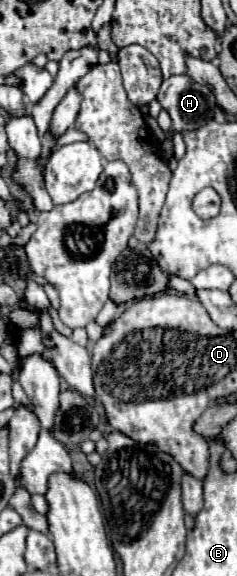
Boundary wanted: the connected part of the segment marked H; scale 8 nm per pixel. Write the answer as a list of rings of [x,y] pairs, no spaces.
[[[173,75],[161,83],[157,93],[161,109],[171,115],[173,131],[189,131],[201,127],[215,117],[215,95],[209,87],[195,83],[187,75]]]

